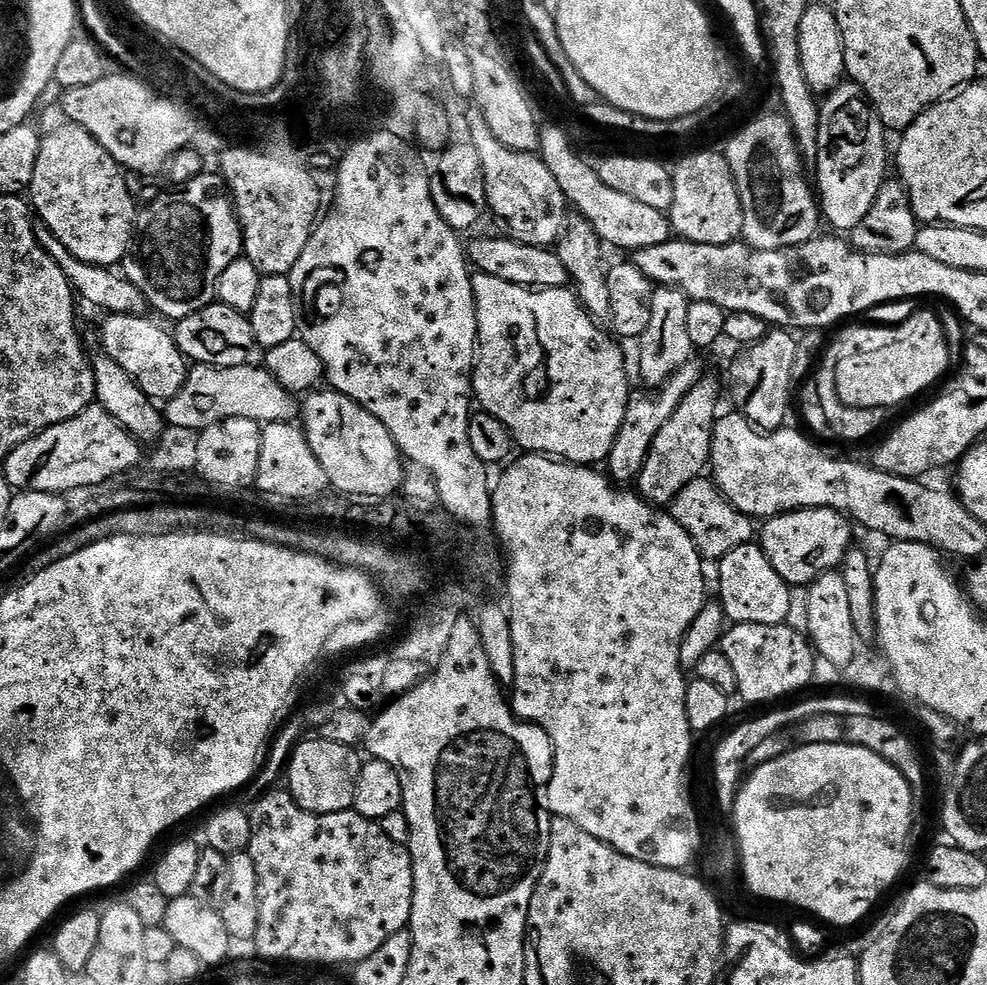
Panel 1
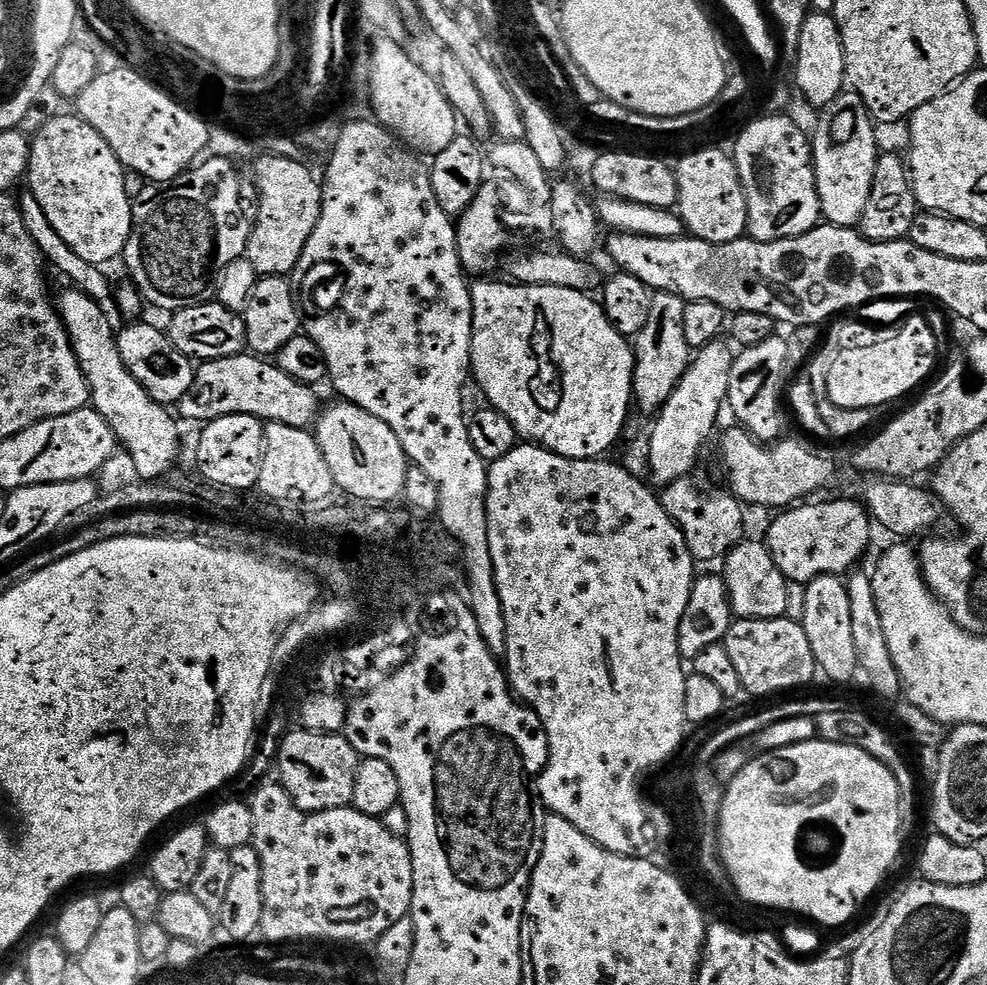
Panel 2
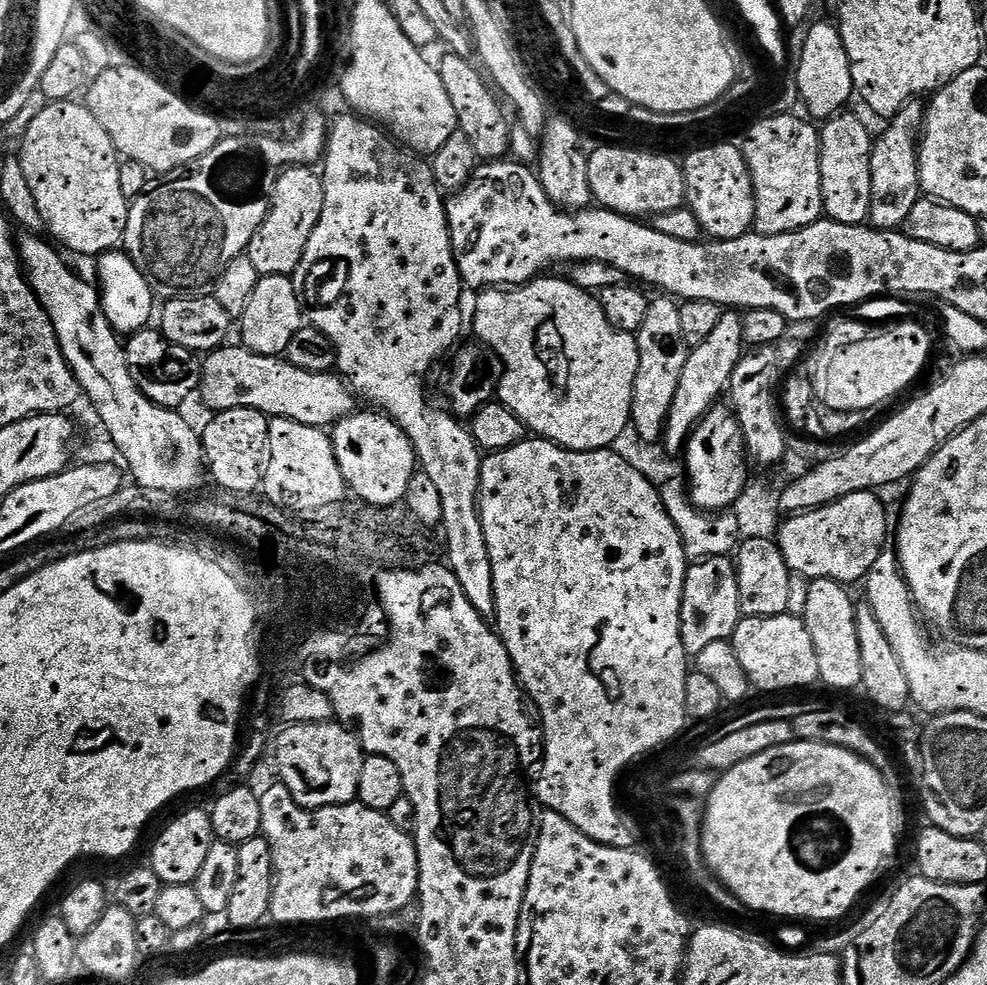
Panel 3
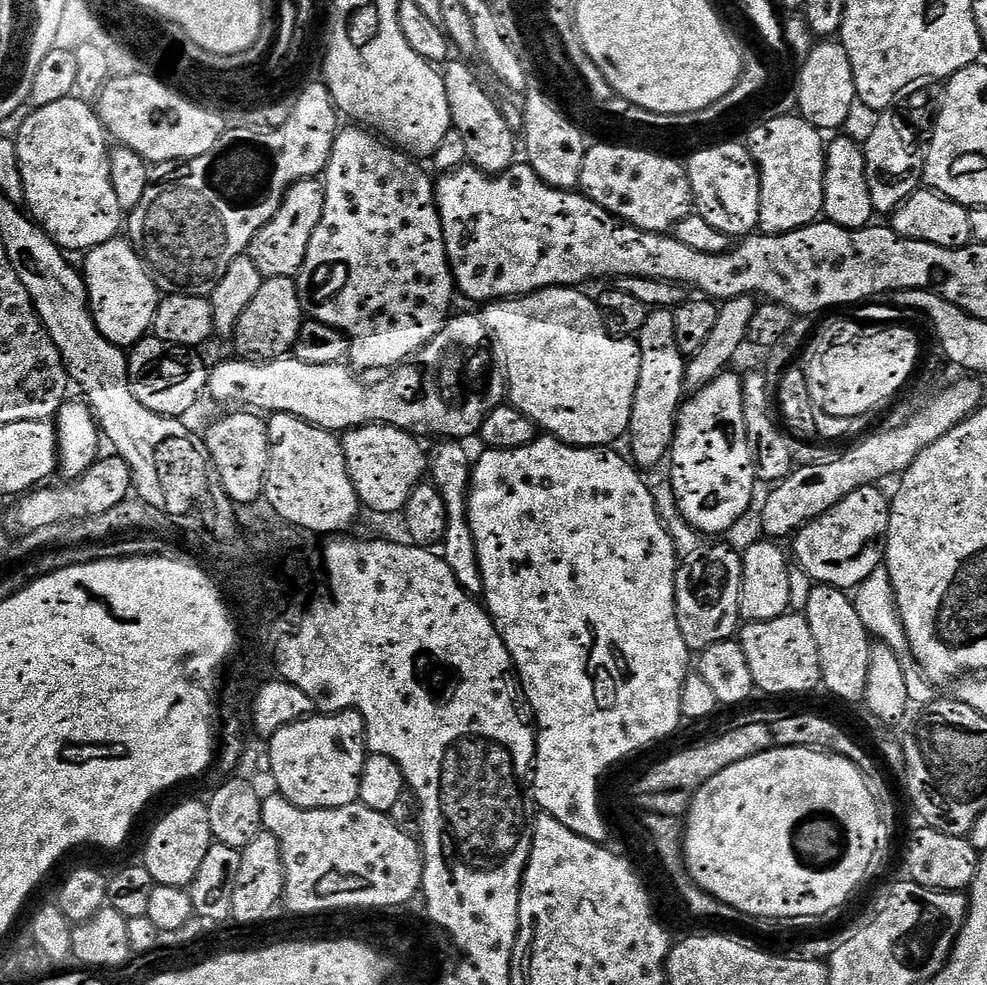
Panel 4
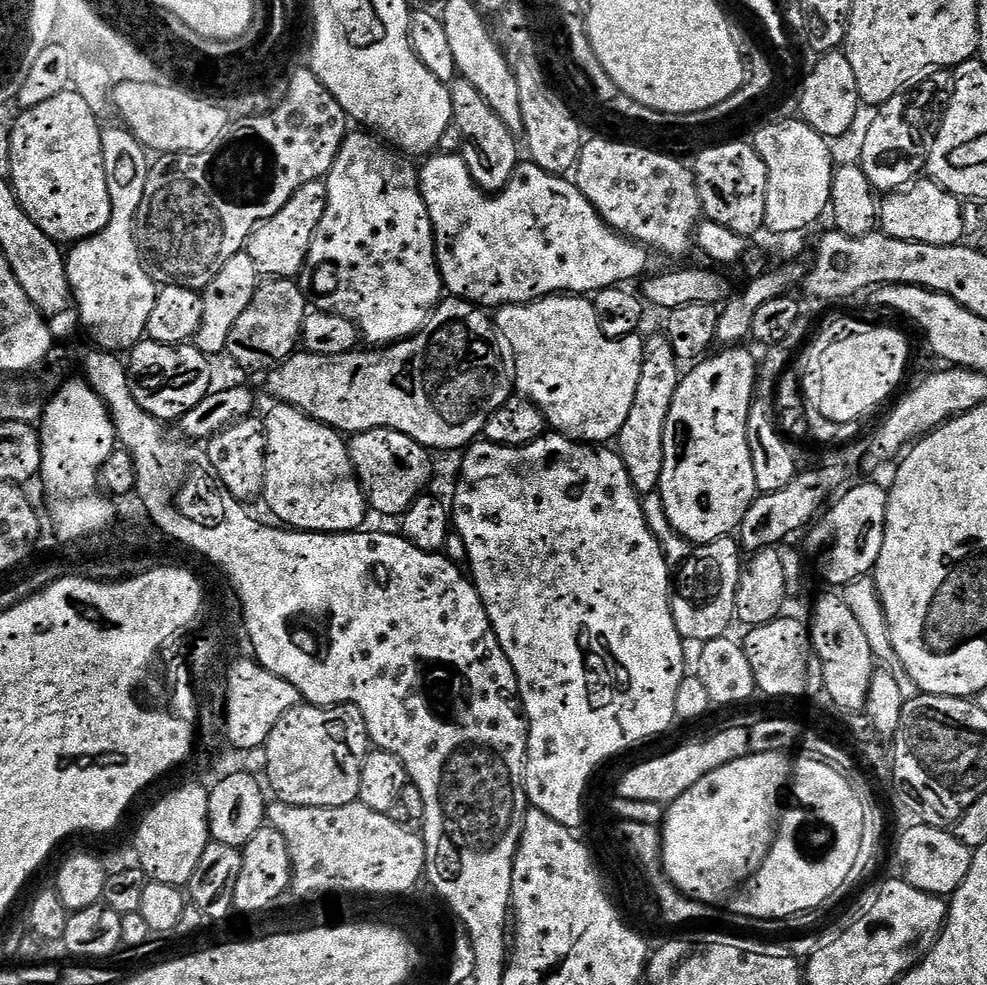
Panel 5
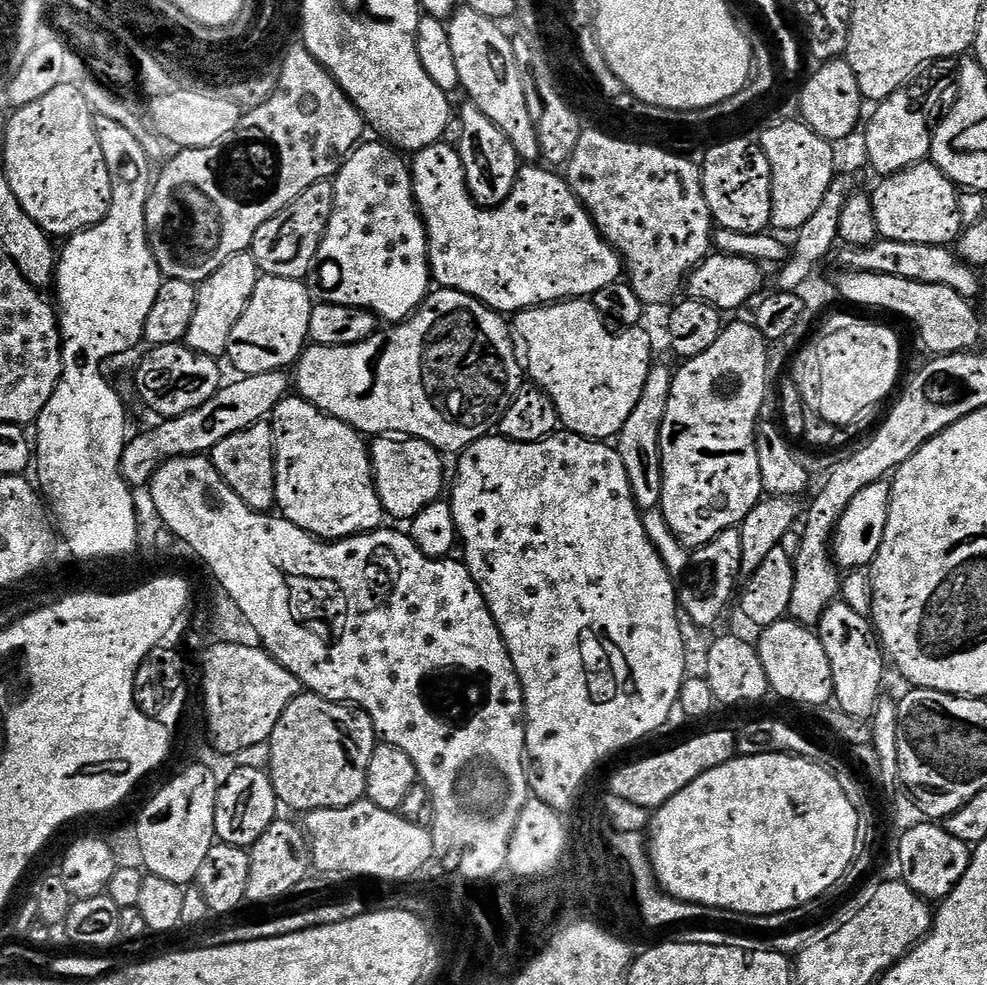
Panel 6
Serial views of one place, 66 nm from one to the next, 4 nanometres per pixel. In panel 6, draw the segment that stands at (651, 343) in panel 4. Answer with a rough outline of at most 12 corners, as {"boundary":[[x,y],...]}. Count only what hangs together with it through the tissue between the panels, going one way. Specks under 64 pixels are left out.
{"boundary":[[648,371],[618,437],[634,502],[660,507],[660,427],[673,375]]}

